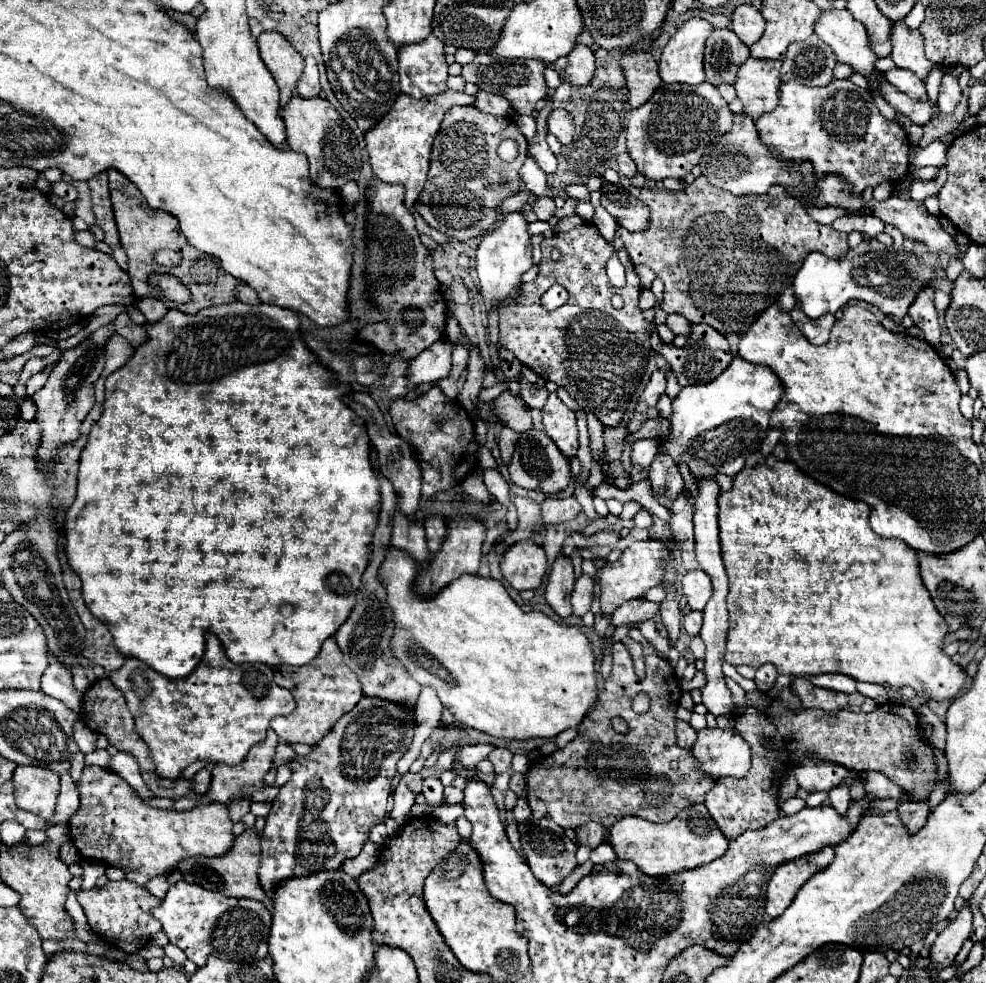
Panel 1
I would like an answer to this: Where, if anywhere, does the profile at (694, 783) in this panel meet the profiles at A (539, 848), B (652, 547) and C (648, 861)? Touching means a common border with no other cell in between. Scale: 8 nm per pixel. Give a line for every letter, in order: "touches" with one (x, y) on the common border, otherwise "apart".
A: touches (557, 823)
B: apart
C: touches (649, 820)

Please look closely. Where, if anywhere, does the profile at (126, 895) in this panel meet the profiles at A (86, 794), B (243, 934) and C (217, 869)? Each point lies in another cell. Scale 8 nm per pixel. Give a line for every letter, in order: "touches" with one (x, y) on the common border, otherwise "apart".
A: touches (134, 883)
B: touches (154, 917)
C: apart

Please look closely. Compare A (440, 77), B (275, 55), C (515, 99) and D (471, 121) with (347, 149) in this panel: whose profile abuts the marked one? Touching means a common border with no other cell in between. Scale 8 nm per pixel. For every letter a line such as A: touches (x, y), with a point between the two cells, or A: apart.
A: apart
B: touches (289, 100)
C: apart
D: apart

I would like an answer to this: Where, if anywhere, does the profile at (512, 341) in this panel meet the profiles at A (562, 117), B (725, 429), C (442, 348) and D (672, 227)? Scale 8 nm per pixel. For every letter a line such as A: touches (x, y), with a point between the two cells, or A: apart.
A: apart
B: apart
C: apart
D: touches (629, 256)

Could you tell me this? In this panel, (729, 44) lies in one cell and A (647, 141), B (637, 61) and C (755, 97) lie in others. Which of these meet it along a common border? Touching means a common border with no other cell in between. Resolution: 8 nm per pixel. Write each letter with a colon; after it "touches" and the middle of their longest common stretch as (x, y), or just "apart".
A: touches (712, 83)
B: apart
C: touches (737, 68)

